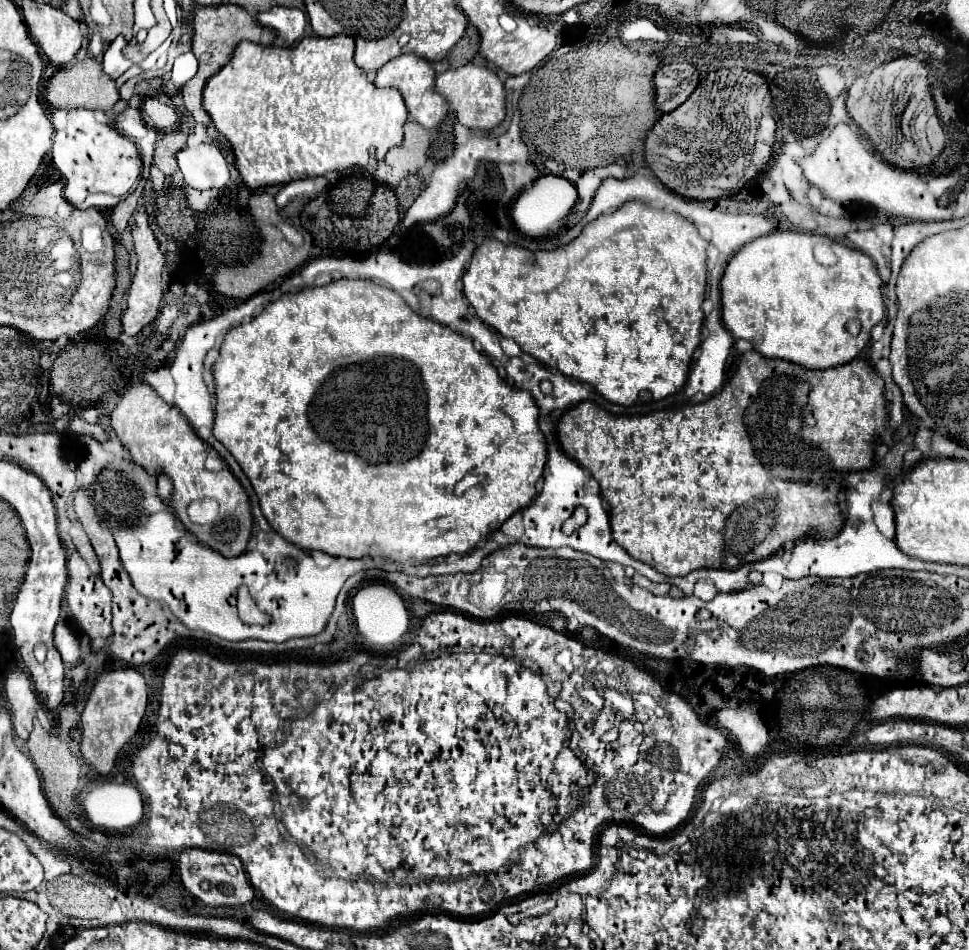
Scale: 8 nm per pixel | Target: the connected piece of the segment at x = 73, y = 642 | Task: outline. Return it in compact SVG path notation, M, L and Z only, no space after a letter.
M59 620L55 626L55 648L65 664L75 664L79 660L79 640L63 620Z

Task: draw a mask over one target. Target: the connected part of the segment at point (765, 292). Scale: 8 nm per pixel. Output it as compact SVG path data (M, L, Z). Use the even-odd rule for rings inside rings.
M795 230L771 232L745 244L727 264L721 278L723 324L735 338L753 340L755 336L763 336L763 342L757 342L755 350L767 358L783 358L811 370L833 368L857 358L871 342L871 328L885 318L881 284L875 262L861 250L847 248L817 234ZM819 248L829 248L831 264L819 262ZM849 320L861 322L857 336L847 332Z

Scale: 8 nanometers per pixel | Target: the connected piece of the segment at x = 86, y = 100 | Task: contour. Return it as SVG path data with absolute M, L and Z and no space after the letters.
M93 58L75 62L69 68L57 70L45 88L45 100L53 108L85 108L85 110L103 110L109 112L119 100L115 82L101 70L101 64Z

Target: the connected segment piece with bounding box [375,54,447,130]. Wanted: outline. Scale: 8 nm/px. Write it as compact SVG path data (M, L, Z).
M403 54L403 56L397 56L393 60L389 60L379 72L377 72L377 78L375 78L375 86L379 88L385 88L385 86L391 86L391 88L397 88L407 104L407 110L409 110L409 116L419 122L421 126L429 128L429 130L435 130L439 126L439 122L445 118L447 114L447 100L443 96L439 96L435 92L435 70L433 66L415 56L415 54Z

